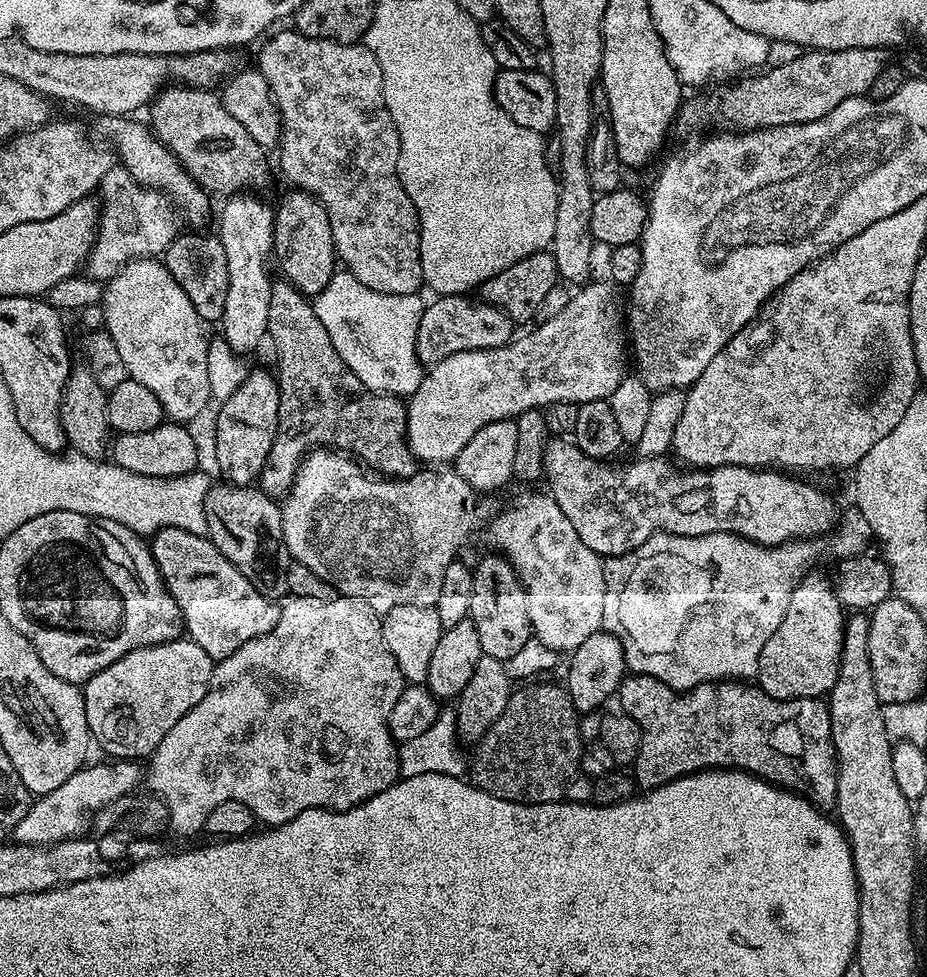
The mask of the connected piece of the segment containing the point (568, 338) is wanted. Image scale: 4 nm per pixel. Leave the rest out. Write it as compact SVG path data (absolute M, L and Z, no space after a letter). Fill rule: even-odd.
M607 279L595 280L585 283L560 314L537 323L533 332L517 335L497 348L450 354L423 373L421 385L407 401L408 445L417 461L455 461L458 450L462 450L482 426L513 419L526 410L544 410L554 404L581 405L611 398L614 390L618 390L618 382L622 382L626 375L626 312L622 307L622 296L616 293L619 292L617 285Z

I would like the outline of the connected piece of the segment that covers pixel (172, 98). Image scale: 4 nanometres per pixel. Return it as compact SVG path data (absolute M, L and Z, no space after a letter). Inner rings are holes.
M164 86L156 93L150 111L150 127L156 133L156 137L176 155L178 162L202 185L205 192L236 194L241 190L255 189L252 188L255 184L263 182L264 175L268 172L265 149L260 148L258 142L250 138L250 134L246 134L242 122L237 122L230 115L230 110L226 110L223 99L215 91L191 86Z

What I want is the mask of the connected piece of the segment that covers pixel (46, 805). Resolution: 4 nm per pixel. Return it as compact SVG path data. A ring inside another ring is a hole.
M113 759L112 764L89 763L79 768L58 790L50 790L50 794L39 797L29 807L28 813L18 822L11 839L18 844L60 844L63 840L75 840L83 837L87 828L91 827L91 818L98 810L102 810L115 800L133 795L142 784L142 768L131 760Z

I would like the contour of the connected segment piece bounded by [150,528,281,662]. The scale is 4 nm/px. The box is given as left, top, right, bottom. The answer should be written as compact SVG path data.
M159 528L151 537L150 547L165 586L170 590L174 602L178 602L178 606L182 610L187 639L202 646L202 650L206 650L206 654L210 654L213 662L228 658L243 643L266 634L278 625L281 605L261 594L248 581L246 574L242 574L242 570L238 566L234 566L234 562L227 560L212 545L208 536L190 534L190 530L182 530L181 528Z

